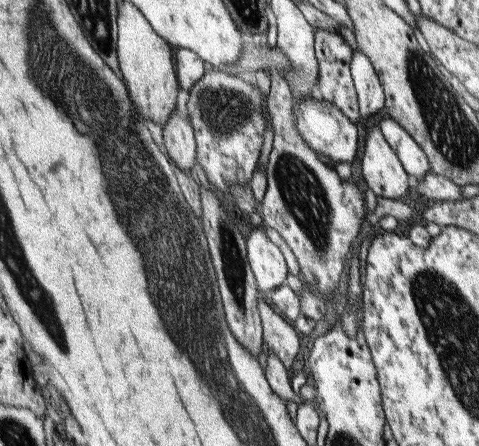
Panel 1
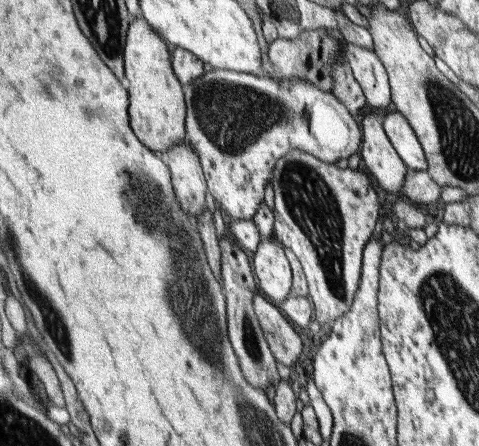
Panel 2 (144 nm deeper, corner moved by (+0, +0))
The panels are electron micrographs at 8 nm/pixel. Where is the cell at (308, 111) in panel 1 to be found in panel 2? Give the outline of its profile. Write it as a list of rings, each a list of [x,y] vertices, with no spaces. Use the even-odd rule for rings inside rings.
[[[211,70],[183,86],[185,96],[185,138],[199,156],[205,184],[215,204],[231,220],[253,218],[263,202],[263,186],[271,180],[275,160],[291,148],[303,150],[325,164],[335,164],[339,158],[349,158],[361,148],[363,132],[355,124],[347,108],[329,92],[315,88],[305,80],[285,80],[279,84],[273,78],[257,78],[255,74]]]

